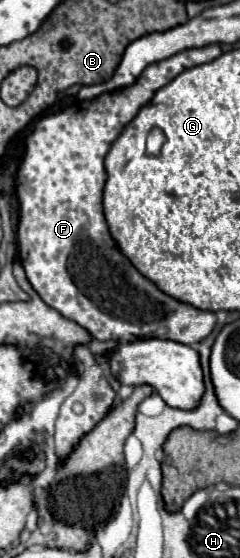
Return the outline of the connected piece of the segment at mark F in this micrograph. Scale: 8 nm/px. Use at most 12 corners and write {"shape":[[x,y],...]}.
{"shape":[[221,46],[41,118],[17,242],[41,300],[95,340],[199,344],[215,314],[117,250],[103,158],[153,94]]}

